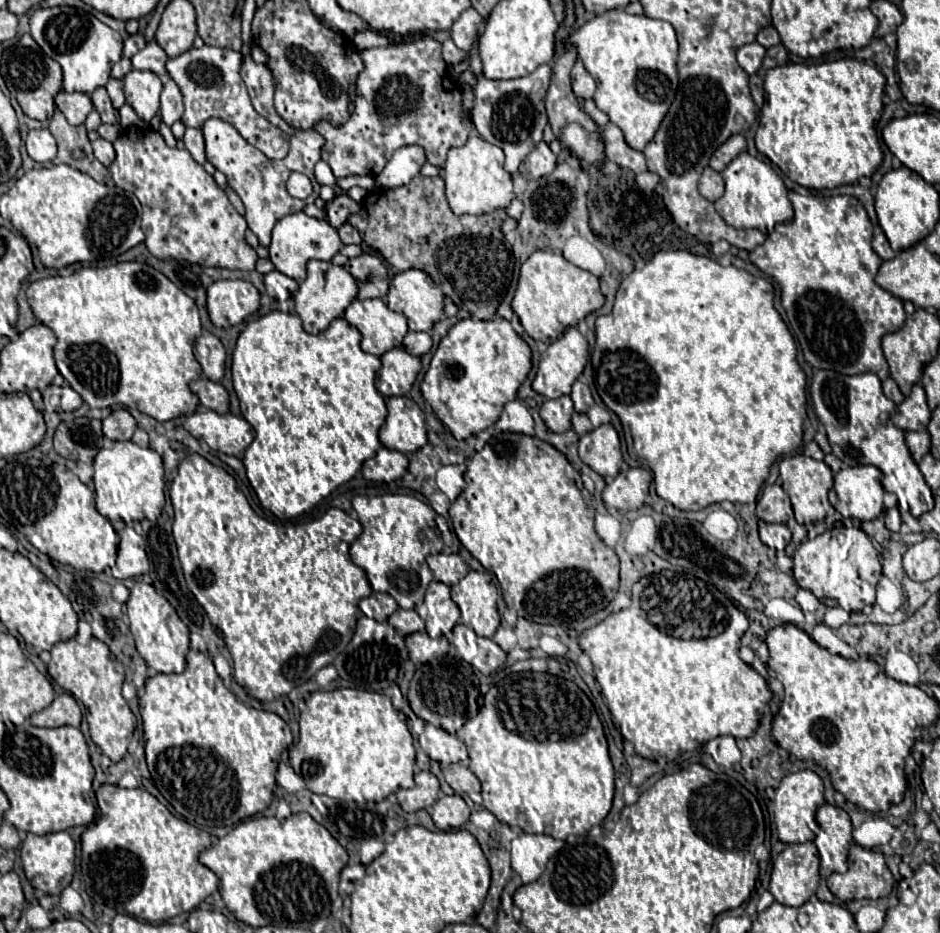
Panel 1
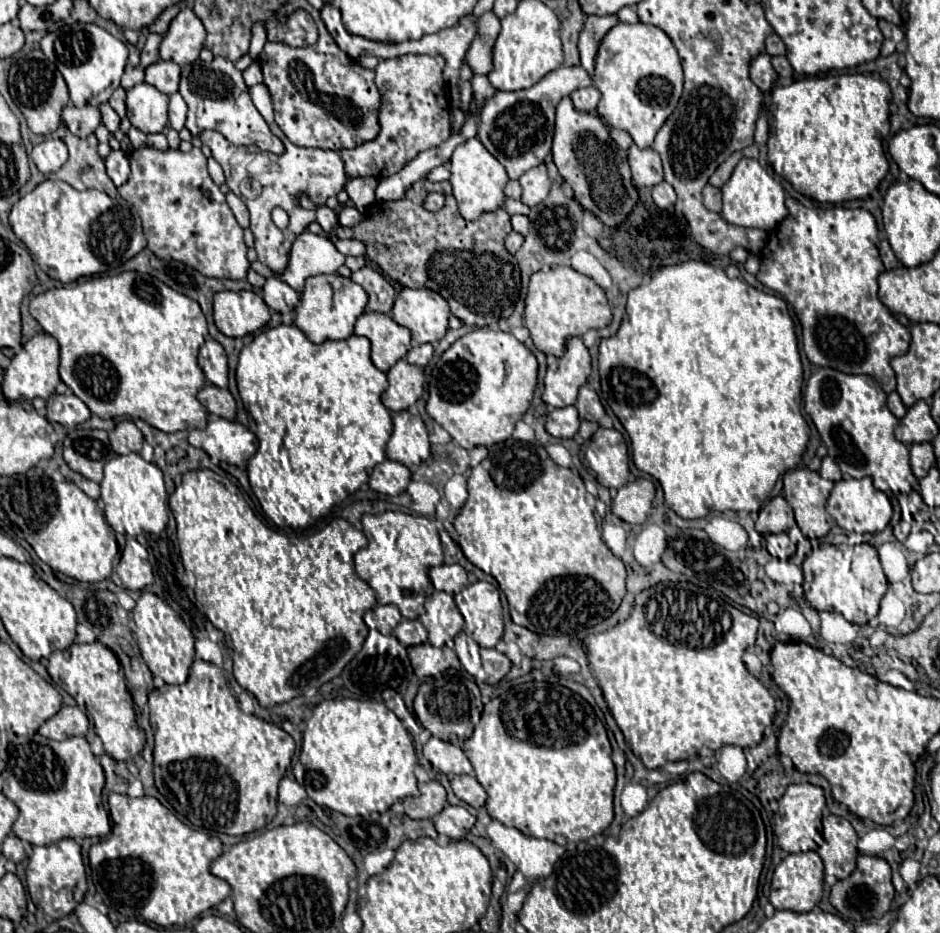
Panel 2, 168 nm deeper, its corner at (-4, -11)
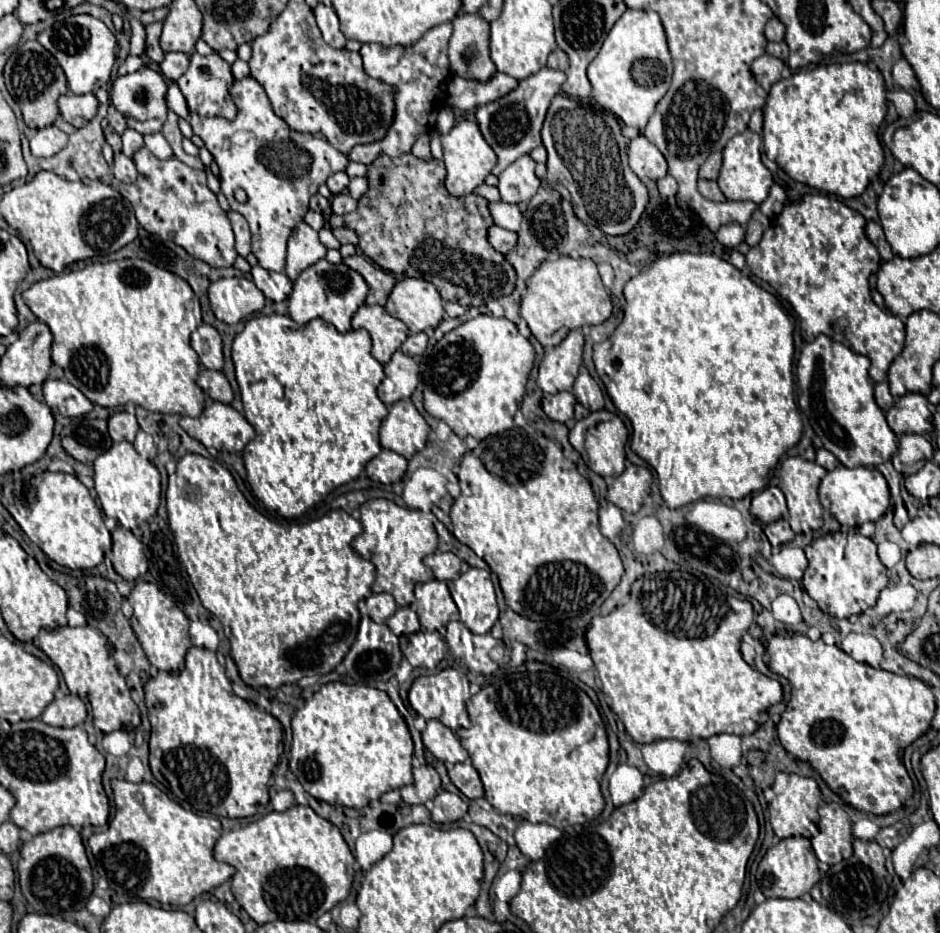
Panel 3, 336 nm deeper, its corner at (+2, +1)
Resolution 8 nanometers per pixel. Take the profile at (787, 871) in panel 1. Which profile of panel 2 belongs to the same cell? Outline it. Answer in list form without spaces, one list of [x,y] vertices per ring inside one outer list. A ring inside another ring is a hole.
[[[817,852],[791,854],[783,858],[783,862],[775,868],[771,878],[769,902],[775,910],[793,910],[793,912],[809,912],[813,910],[823,896],[824,865]]]

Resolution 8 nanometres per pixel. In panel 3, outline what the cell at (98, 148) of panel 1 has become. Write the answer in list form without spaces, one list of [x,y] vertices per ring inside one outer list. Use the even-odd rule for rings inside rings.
[[[117,152],[113,158],[113,174],[121,182],[133,182],[133,178],[137,178],[137,170],[135,170],[131,158],[125,156],[123,152]]]

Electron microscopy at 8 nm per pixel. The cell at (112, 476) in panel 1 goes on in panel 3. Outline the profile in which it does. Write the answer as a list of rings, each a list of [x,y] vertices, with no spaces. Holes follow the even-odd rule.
[[[131,442],[113,444],[95,460],[95,490],[107,518],[123,526],[147,522],[157,514],[161,500],[161,476],[151,460],[137,454]]]

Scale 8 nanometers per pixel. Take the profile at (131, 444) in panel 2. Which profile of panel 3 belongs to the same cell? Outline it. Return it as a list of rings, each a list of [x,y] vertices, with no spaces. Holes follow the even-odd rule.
[[[115,412],[109,416],[109,436],[113,442],[133,442],[135,434],[139,430],[139,424],[133,414],[129,412]]]

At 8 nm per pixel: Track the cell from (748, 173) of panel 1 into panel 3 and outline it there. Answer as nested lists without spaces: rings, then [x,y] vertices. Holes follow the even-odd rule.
[[[747,130],[745,134],[733,136],[723,150],[723,168],[719,174],[719,188],[727,200],[751,200],[755,204],[765,202],[773,186],[771,170],[761,162],[761,140],[757,134]]]

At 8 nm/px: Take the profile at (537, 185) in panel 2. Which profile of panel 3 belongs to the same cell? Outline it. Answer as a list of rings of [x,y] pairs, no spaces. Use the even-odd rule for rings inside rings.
[[[525,154],[511,166],[507,166],[501,176],[499,176],[499,192],[503,202],[509,204],[519,204],[519,202],[529,202],[533,194],[537,194],[541,182],[535,174],[535,160]]]

